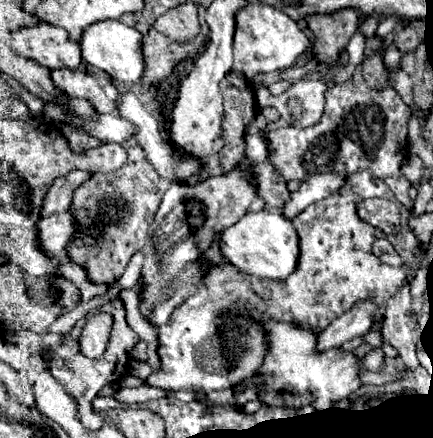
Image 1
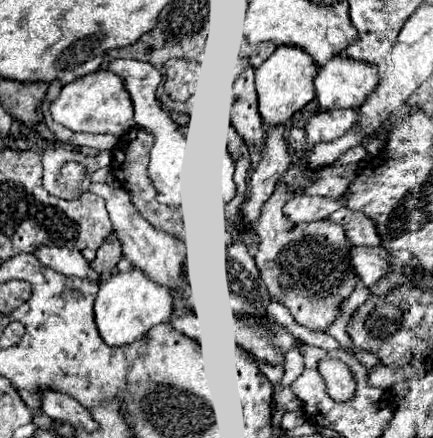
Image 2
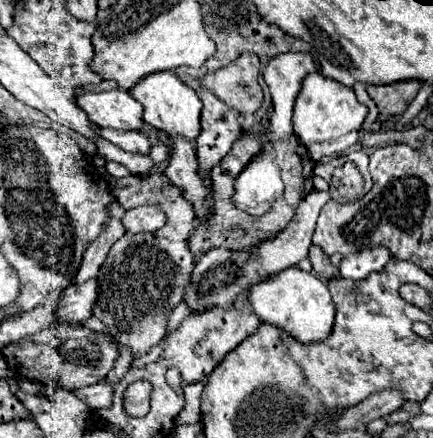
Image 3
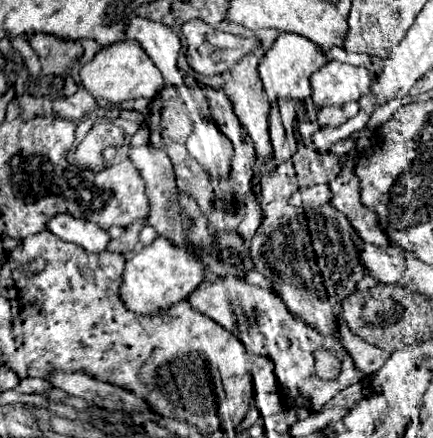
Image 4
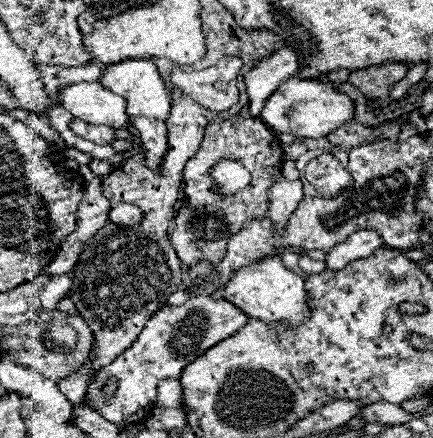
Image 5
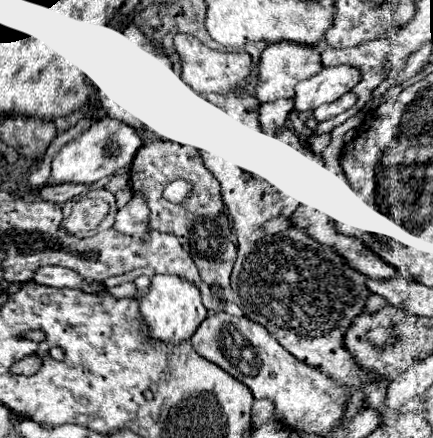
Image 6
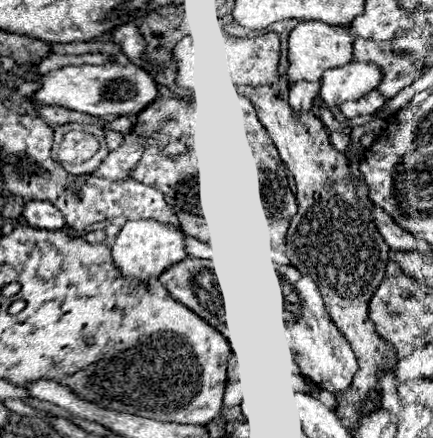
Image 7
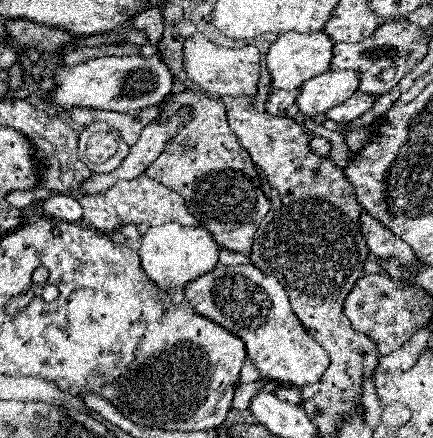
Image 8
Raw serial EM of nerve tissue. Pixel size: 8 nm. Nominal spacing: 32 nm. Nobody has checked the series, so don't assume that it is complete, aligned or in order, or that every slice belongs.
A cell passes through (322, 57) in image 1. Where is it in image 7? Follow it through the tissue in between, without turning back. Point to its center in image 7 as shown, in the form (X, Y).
(25, 51)

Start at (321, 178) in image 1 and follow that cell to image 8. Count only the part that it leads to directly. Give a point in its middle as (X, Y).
(67, 208)

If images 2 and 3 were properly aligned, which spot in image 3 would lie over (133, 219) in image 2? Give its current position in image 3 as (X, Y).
(295, 228)

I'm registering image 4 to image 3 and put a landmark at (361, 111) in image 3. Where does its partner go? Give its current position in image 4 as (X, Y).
(88, 74)

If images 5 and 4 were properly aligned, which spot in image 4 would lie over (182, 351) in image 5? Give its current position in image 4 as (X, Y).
(247, 331)

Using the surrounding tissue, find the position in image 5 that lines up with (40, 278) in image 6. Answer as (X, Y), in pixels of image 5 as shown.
(378, 242)

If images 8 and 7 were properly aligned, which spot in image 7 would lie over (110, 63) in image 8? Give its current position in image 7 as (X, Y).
(85, 70)

